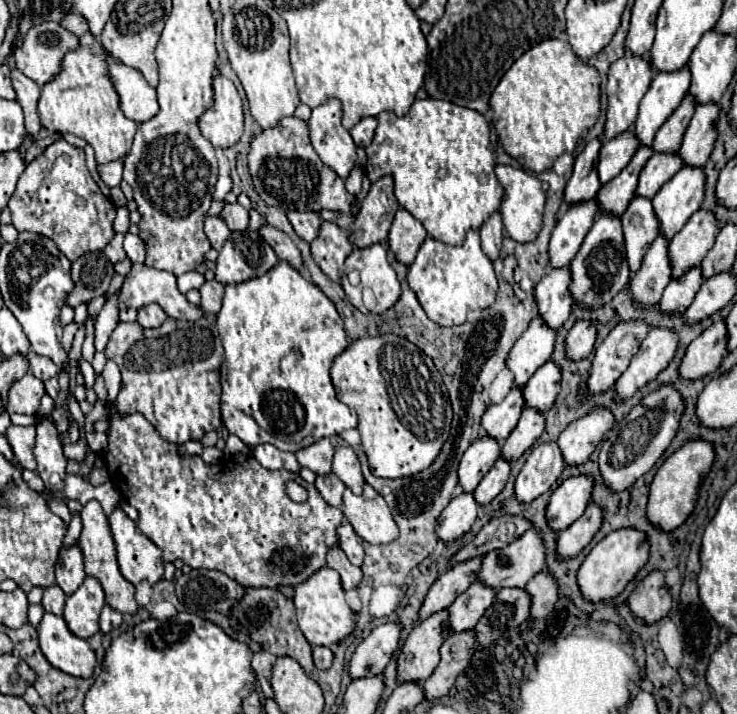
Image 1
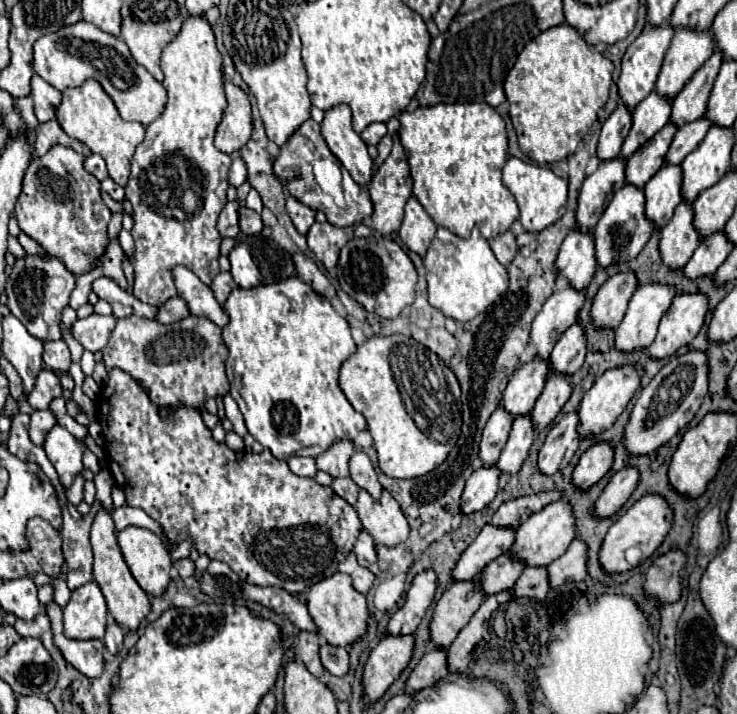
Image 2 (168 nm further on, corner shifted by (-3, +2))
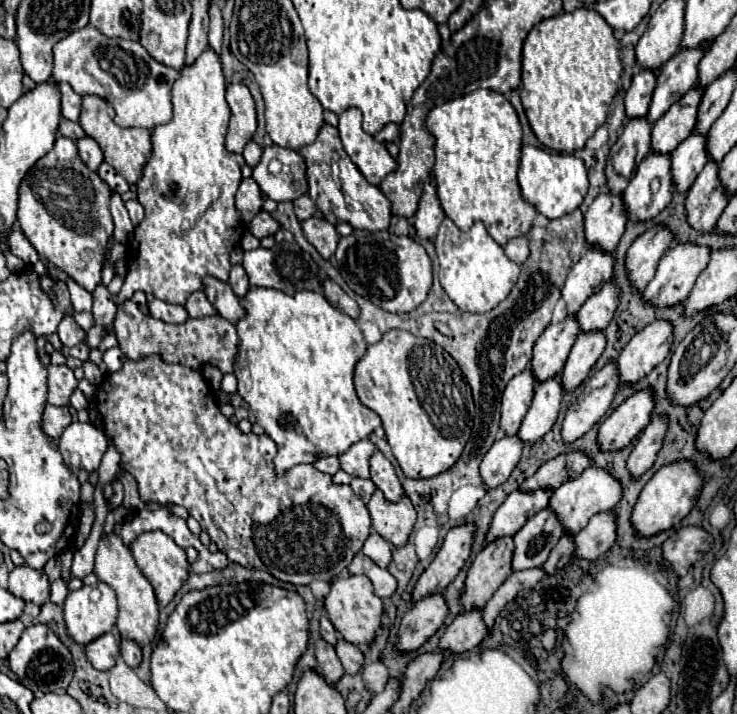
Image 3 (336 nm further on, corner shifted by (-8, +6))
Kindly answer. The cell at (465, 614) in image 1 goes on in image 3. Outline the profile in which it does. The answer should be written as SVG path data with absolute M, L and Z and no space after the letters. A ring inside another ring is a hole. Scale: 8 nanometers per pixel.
M547 506L533 514L525 526L515 534L513 570L527 570L543 566L549 558L551 548L565 534L565 526L559 516Z

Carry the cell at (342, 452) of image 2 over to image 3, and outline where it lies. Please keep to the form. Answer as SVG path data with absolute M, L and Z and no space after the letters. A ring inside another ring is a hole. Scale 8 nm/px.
M361 440L353 444L345 454L339 456L341 468L355 478L369 478L369 460L375 450L377 446L371 440Z

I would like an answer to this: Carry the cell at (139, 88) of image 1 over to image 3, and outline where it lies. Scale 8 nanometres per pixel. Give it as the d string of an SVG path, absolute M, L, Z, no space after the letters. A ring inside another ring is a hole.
M85 26L57 42L53 54L53 78L71 84L71 88L81 96L95 94L107 100L115 110L119 126L153 130L157 124L167 124L173 118L171 88L179 72L153 60L139 42L107 38L97 28Z

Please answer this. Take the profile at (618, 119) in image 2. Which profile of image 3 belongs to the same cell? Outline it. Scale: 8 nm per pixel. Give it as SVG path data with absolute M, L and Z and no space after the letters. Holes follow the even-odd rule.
M643 68L633 76L631 88L625 96L625 112L627 116L645 116L649 110L649 102L653 96L653 88L657 84L657 72Z

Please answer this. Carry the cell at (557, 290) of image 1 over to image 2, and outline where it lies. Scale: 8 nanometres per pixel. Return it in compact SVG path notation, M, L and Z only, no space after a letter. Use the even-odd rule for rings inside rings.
M572 230L560 246L556 256L556 276L566 278L572 288L586 288L596 272L594 260L594 238Z

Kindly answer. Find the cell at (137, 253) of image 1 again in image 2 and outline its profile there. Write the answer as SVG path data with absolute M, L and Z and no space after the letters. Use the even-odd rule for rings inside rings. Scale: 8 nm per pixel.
M120 230L118 240L120 240L120 246L122 246L124 254L126 254L128 258L132 258L132 252L134 252L134 240L132 240L132 234L130 234L128 230Z

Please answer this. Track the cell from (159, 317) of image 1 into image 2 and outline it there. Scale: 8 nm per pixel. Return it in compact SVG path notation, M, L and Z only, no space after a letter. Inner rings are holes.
M174 296L172 300L166 300L164 304L156 306L156 320L160 324L172 324L176 320L182 320L186 318L190 312L188 312L188 306L184 300L180 300L178 296Z

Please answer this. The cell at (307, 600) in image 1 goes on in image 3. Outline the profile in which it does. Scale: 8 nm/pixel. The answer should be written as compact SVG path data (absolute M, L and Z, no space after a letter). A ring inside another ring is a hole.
M349 576L345 580L335 580L331 584L331 592L325 596L325 610L337 632L351 644L373 642L377 630L381 628L383 602L375 596L367 576Z

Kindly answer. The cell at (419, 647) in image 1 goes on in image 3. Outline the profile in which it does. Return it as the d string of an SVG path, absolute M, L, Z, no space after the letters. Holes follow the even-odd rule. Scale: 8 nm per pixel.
M497 538L489 542L473 560L473 566L465 580L465 592L461 596L463 608L483 608L483 604L497 592L497 588L513 572L513 538Z

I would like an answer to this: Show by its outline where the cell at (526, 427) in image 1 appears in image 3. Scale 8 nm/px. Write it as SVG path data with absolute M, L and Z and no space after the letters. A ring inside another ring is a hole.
M581 332L571 348L571 354L565 362L565 368L561 372L563 388L567 392L575 390L587 376L601 352L605 350L605 332Z

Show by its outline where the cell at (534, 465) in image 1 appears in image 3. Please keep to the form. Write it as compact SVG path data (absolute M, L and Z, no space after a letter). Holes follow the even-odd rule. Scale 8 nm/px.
M611 360L601 370L597 370L577 400L569 406L565 422L563 422L563 440L571 444L581 438L593 424L607 414L615 392L621 386L621 378L617 372L617 362Z

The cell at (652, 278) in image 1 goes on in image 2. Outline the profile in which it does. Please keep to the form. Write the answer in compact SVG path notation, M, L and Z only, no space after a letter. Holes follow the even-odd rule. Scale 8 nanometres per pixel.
M682 202L672 220L660 230L660 258L670 270L680 270L692 258L700 238L692 226L692 206Z

